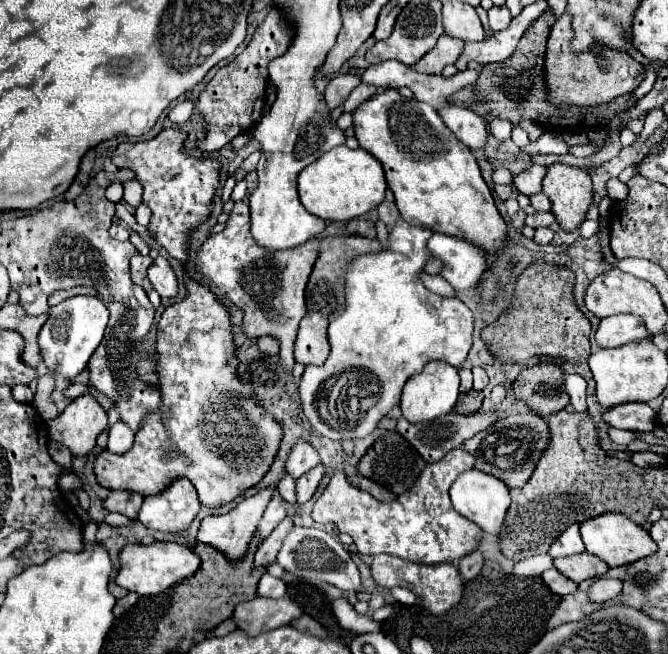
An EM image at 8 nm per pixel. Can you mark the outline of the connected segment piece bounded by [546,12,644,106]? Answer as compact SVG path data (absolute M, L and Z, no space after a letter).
M562 14L556 24L552 26L550 38L548 38L548 48L546 48L546 84L548 84L548 98L554 104L574 104L574 106L598 106L604 102L614 100L616 96L628 94L638 88L638 84L644 80L644 66L636 62L628 52L608 48L602 44L594 44L584 52L574 52L572 50L572 40L574 40L574 30L570 22L570 14Z

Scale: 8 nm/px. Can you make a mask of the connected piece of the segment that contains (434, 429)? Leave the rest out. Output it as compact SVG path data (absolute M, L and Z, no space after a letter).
M450 412L450 414L442 416L442 418L436 418L436 420L430 422L430 424L410 424L410 422L406 422L406 418L398 418L396 432L402 434L402 436L418 450L418 454L420 454L426 462L438 462L438 460L442 460L442 456L444 456L448 450L458 448L464 440L468 440L468 438L472 438L474 434L486 430L486 428L488 428L490 424L494 424L494 422L496 422L496 416L494 416L494 414L480 414L480 412L476 412L476 414L470 414L470 416L460 416L460 414L456 414L456 412Z

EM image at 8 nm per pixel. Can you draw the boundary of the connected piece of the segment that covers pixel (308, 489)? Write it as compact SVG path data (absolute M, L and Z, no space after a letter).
M320 462L316 468L312 468L312 470L306 472L302 478L298 478L298 484L296 484L298 504L304 504L304 502L308 502L308 500L314 496L314 492L316 492L316 488L318 488L320 480L324 478L324 474L326 474L326 464Z

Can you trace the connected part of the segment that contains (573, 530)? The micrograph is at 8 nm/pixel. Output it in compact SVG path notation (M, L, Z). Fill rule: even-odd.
M572 524L568 526L562 536L550 546L548 554L552 558L560 558L560 556L572 556L572 554L580 554L584 552L584 544L582 544L582 538L580 538L580 532L578 532L578 524Z

